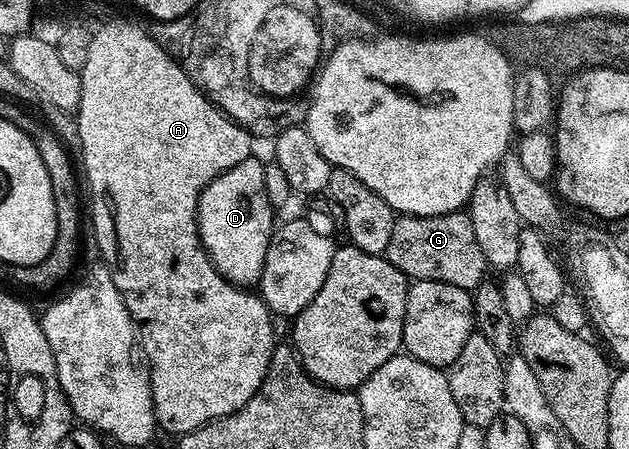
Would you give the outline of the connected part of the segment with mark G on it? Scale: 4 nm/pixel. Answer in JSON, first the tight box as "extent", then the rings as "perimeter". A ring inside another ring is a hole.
{"extent":[385,210,488,292],"perimeter":[[[466,210],[445,213],[437,217],[399,215],[393,225],[393,237],[389,237],[385,257],[408,280],[441,281],[474,292],[488,274],[487,258],[477,245],[477,233],[473,233],[473,221]]]}

